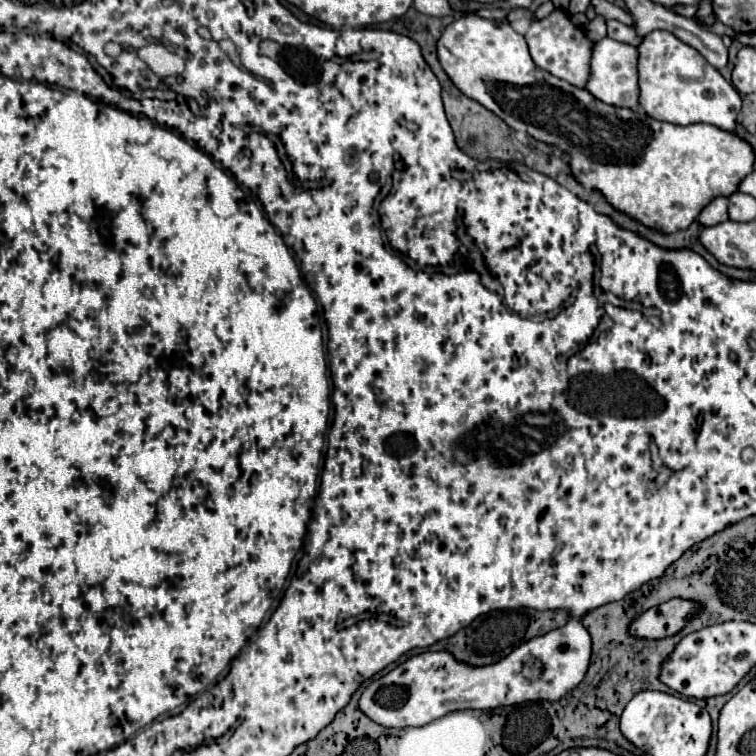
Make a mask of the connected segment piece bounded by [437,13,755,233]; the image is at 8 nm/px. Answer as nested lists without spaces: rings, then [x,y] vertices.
[[[473,13],[465,15],[443,31],[437,43],[437,55],[441,67],[463,95],[493,111],[513,131],[523,131],[533,139],[559,149],[563,155],[569,155],[569,167],[577,183],[599,191],[617,211],[659,233],[661,229],[663,233],[687,229],[715,197],[731,197],[739,191],[739,183],[755,169],[753,147],[731,131],[709,123],[677,127],[643,115],[643,111],[609,107],[607,103],[595,99],[587,89],[573,87],[571,83],[565,83],[565,79],[557,79],[549,75],[549,71],[541,71],[529,55],[525,37],[519,35],[507,21],[489,21]]]

